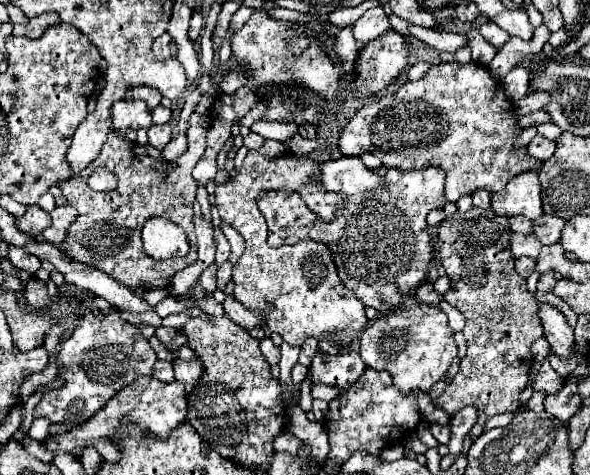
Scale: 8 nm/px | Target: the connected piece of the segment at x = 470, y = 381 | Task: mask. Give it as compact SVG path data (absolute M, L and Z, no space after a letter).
M475 206L467 212L447 216L439 224L437 234L439 260L447 278L451 278L451 288L443 294L443 300L465 316L463 336L467 340L467 354L461 360L459 372L435 404L451 416L463 406L477 406L479 416L471 430L473 440L483 434L483 426L491 416L519 408L519 394L527 386L533 366L531 344L543 336L537 318L537 300L527 290L525 278L513 268L509 234L509 218Z

